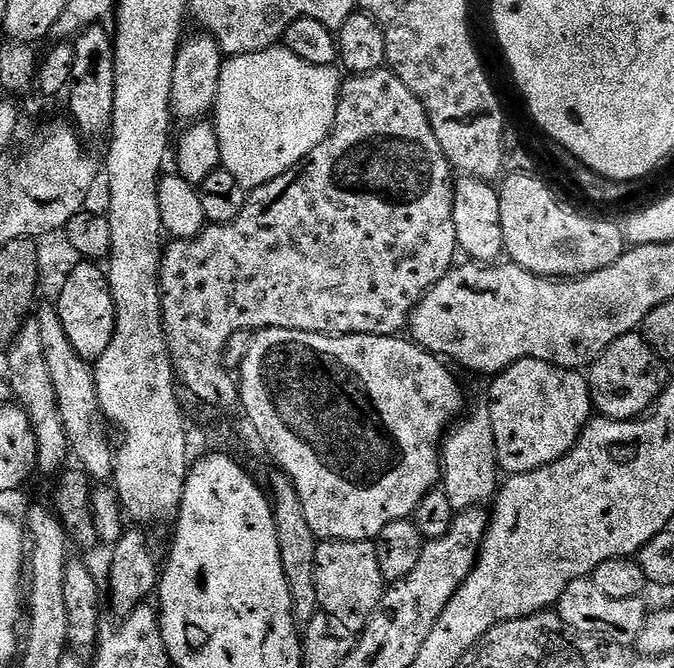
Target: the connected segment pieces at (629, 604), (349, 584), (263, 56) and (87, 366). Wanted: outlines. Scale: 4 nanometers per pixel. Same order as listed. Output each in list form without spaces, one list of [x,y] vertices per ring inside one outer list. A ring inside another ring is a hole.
[[[591,578],[575,580],[562,590],[559,602],[554,606],[554,611],[560,615],[562,622],[573,632],[582,636],[598,636],[610,644],[621,646],[635,645],[638,630],[642,630],[642,622],[647,618],[650,608],[643,604],[640,596],[630,598],[610,598],[602,594],[598,586],[594,586]]]
[[[371,541],[320,542],[314,554],[314,586],[319,611],[327,613],[350,634],[363,631],[365,622],[380,604],[386,581],[377,562]]]
[[[283,46],[227,57],[220,65],[214,105],[214,133],[216,145],[220,148],[223,171],[229,172],[246,190],[251,190],[278,178],[286,170],[306,159],[310,150],[314,150],[318,142],[328,137],[336,117],[336,101],[340,98],[341,83],[341,73],[335,67],[327,68],[302,62],[302,58],[298,58]]]
[[[48,306],[42,309],[34,317],[34,323],[41,335],[42,354],[45,355],[46,365],[49,366],[54,394],[57,395],[58,414],[61,415],[71,455],[81,465],[76,464],[93,481],[111,481],[114,476],[114,448],[111,443],[108,445],[108,436],[103,432],[103,428],[106,428],[106,421],[96,397],[96,373],[93,365],[82,359],[74,350],[74,346],[70,346],[70,338],[66,338],[66,330],[60,321],[60,313],[55,307]]]

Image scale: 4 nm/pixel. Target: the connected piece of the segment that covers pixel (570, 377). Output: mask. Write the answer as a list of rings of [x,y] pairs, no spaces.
[[[519,360],[511,364],[505,372],[497,372],[491,384],[486,415],[492,424],[499,467],[503,471],[505,468],[505,473],[508,474],[533,472],[535,468],[552,464],[558,458],[565,456],[576,445],[580,432],[594,416],[588,381],[579,371],[571,368],[560,368],[544,360]]]

